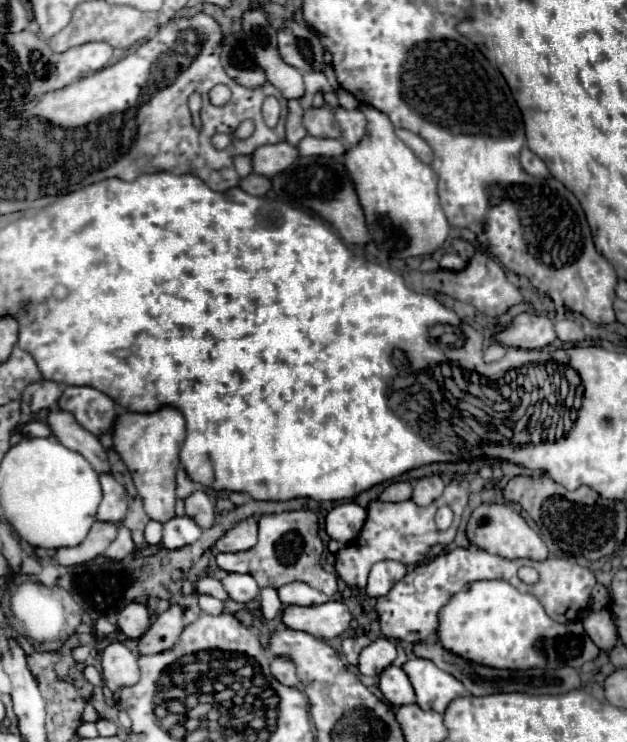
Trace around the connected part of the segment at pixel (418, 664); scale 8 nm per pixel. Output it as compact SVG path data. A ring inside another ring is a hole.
M414 657L406 661L402 669L416 691L416 705L424 711L432 709L436 713L444 713L452 699L468 693L456 677L438 669L428 659Z

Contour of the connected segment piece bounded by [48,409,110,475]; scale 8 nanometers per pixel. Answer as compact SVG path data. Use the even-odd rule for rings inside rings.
M60 409L50 411L48 425L50 425L52 433L56 435L56 439L64 447L80 453L98 475L110 473L108 453L102 447L102 443L96 437L92 437L92 433L88 433L86 429L80 429L80 425L76 425L76 421L72 421L70 413L60 413Z

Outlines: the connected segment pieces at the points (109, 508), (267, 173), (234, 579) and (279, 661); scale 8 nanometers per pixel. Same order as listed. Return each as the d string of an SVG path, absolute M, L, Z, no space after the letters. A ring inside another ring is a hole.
M100 477L100 483L102 483L102 491L104 491L104 497L102 497L102 503L98 507L98 513L96 513L96 521L106 521L106 523L116 523L120 525L126 517L126 505L128 505L128 495L124 493L124 487L112 477Z
M276 143L276 145L264 145L254 151L252 165L254 173L264 177L274 177L282 171L286 171L290 165L294 165L300 159L298 147L290 143Z
M228 573L222 579L222 585L224 585L226 593L230 595L230 599L234 599L238 603L250 603L250 601L258 599L258 595L260 595L260 587L256 585L256 579L248 573Z
M276 657L276 659L270 663L270 671L272 671L272 675L274 675L282 685L288 685L288 687L296 687L296 685L298 685L296 667L292 665L292 661L288 661L288 659L284 659L284 657Z

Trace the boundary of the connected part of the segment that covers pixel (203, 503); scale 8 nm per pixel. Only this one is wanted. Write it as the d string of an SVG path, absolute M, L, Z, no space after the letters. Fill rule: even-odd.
M194 491L184 499L184 503L186 503L186 515L192 517L202 529L214 523L214 505L204 491Z

